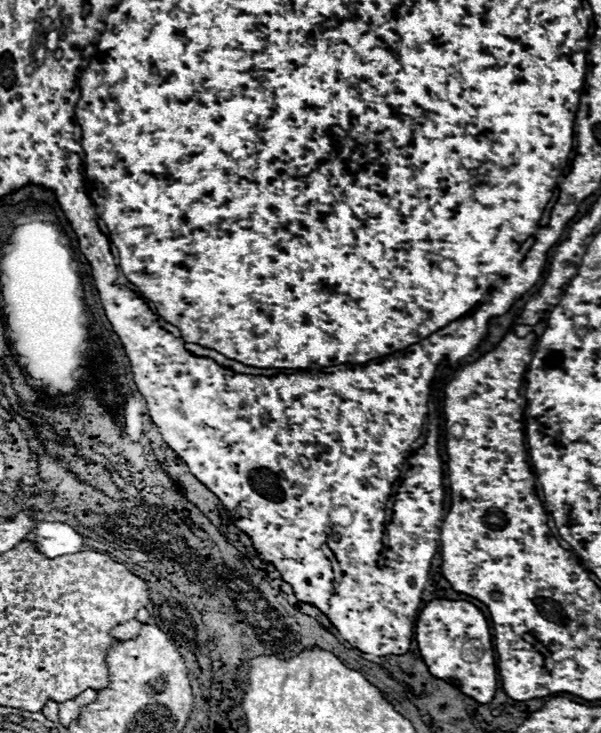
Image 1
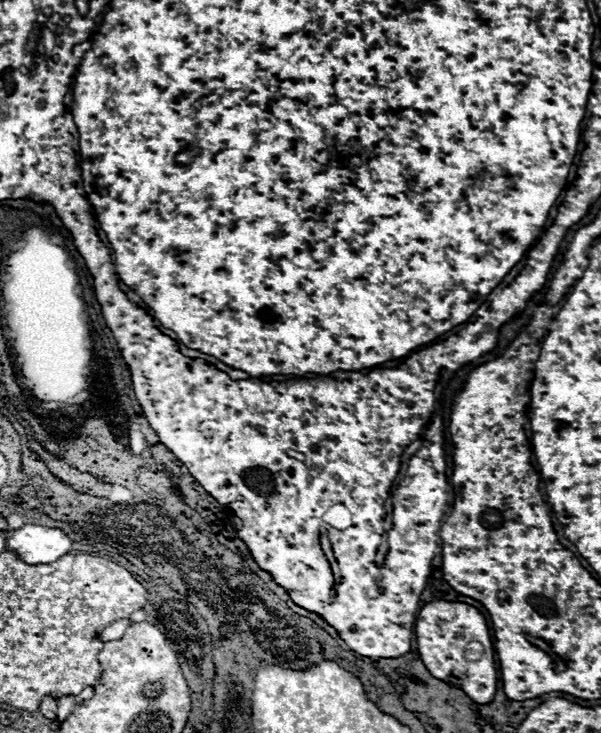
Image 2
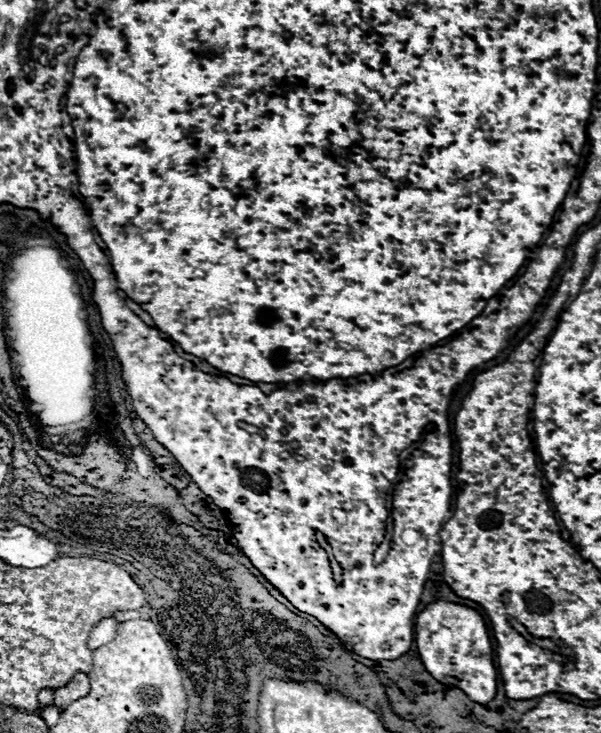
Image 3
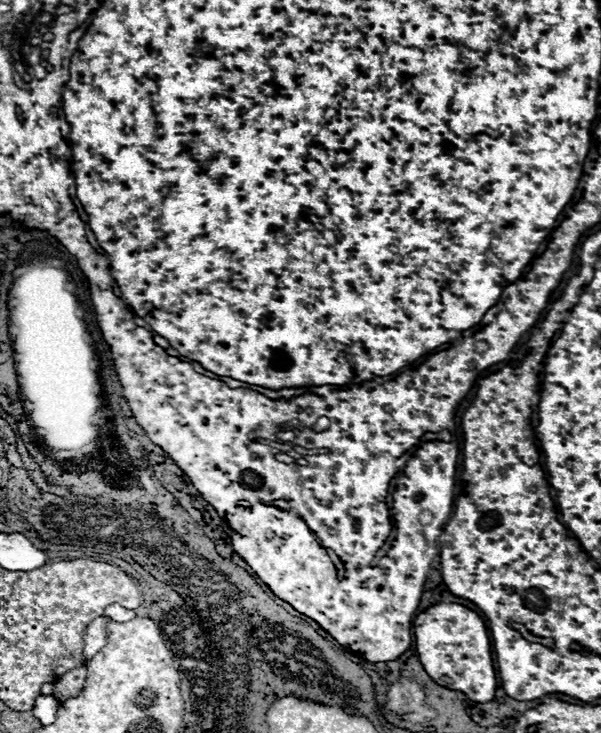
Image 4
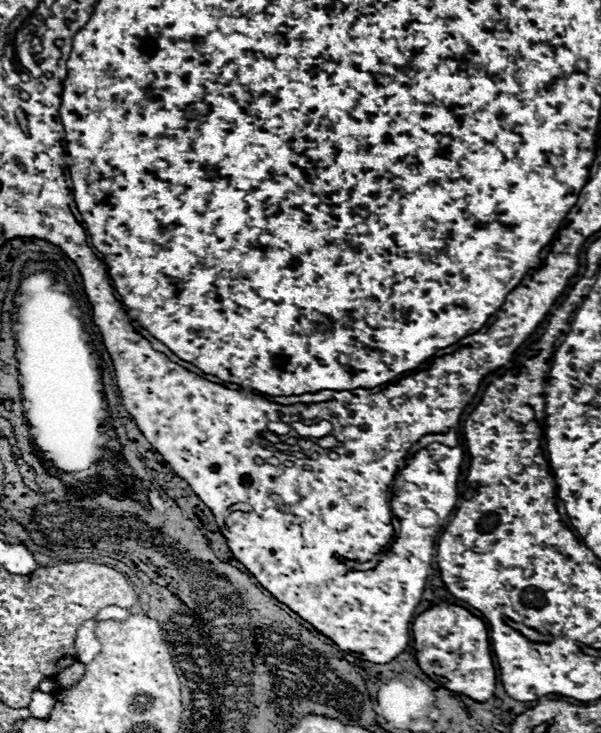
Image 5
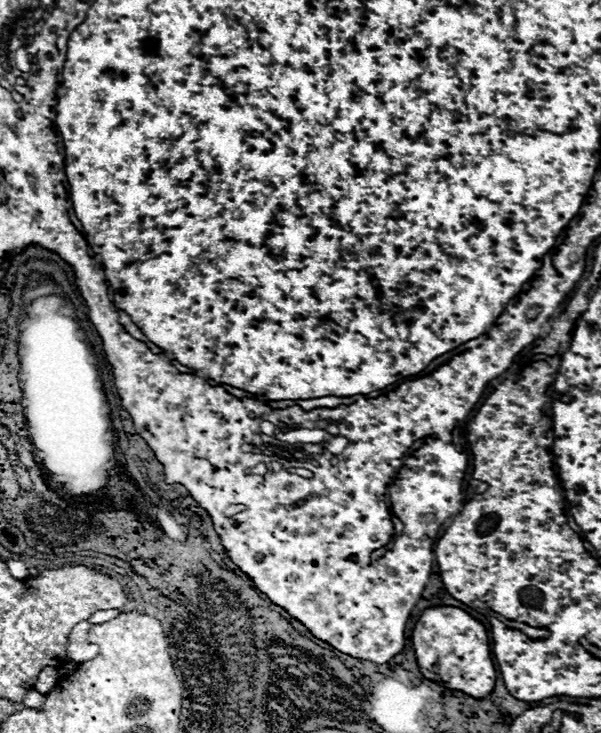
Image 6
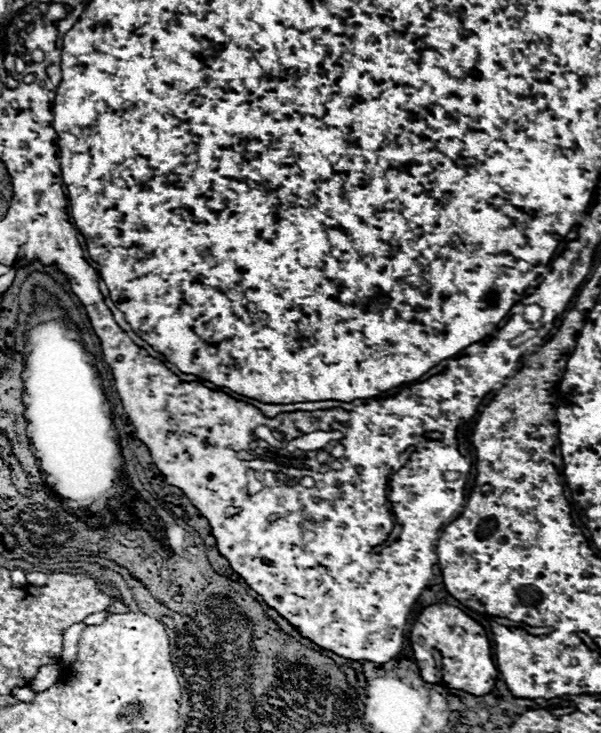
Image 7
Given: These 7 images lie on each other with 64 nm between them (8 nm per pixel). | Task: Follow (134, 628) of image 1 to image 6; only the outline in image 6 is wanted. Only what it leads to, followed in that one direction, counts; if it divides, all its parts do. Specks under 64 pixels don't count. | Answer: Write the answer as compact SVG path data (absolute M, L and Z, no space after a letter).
M84 620L72 628L72 634L68 640L68 662L80 664L80 662L86 662L98 654L96 644L88 642L90 628L92 628L92 624L88 620Z

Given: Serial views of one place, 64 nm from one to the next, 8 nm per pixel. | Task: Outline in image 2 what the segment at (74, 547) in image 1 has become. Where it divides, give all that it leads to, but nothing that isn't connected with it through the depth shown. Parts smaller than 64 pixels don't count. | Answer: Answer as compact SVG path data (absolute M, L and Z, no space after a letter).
M26 524L8 538L8 550L18 552L26 562L52 562L72 550L72 540L62 528Z

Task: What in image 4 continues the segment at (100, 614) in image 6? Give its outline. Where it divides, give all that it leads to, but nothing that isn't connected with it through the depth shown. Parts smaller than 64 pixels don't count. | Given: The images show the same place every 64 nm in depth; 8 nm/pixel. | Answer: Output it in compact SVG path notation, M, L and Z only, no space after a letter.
M118 604L108 606L103 615L115 622L127 622L136 617L135 611L123 608Z

